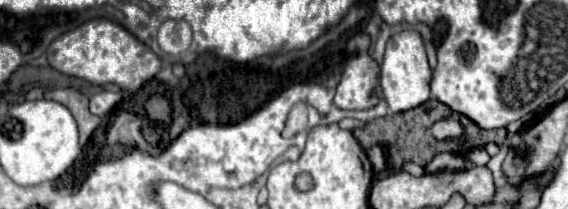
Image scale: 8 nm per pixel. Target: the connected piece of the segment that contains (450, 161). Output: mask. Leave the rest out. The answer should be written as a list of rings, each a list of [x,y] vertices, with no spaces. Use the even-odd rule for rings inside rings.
[[[440,153],[436,155],[428,167],[426,167],[426,173],[436,173],[436,171],[444,171],[444,169],[464,169],[464,161],[460,155],[456,153]]]

